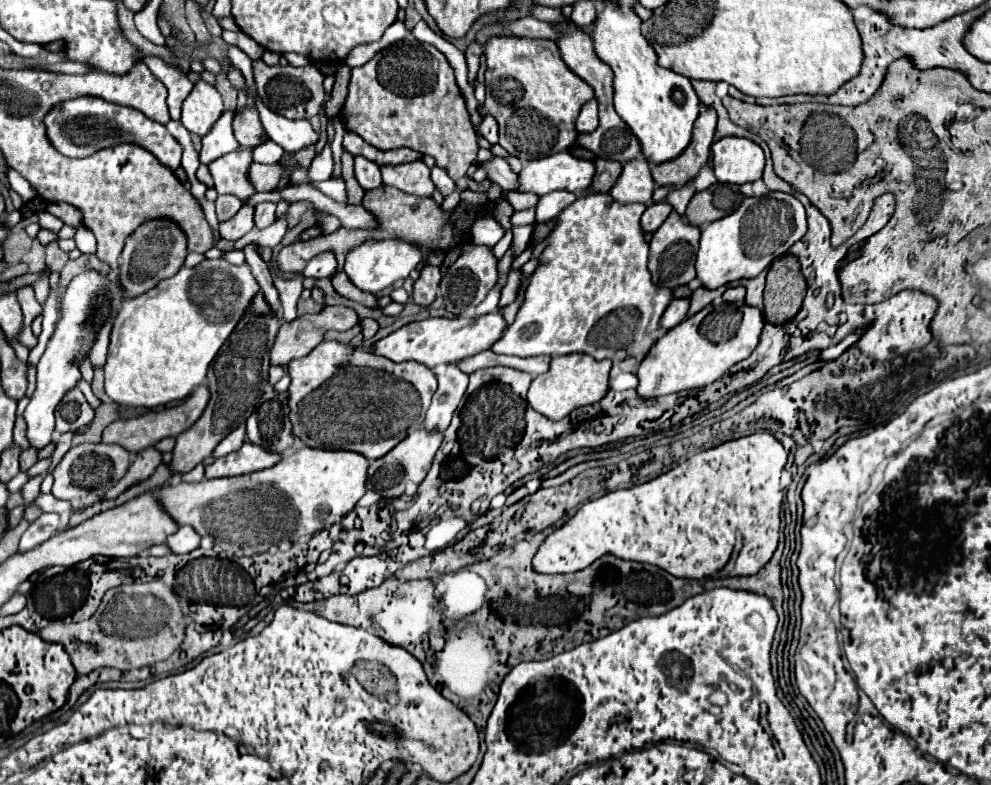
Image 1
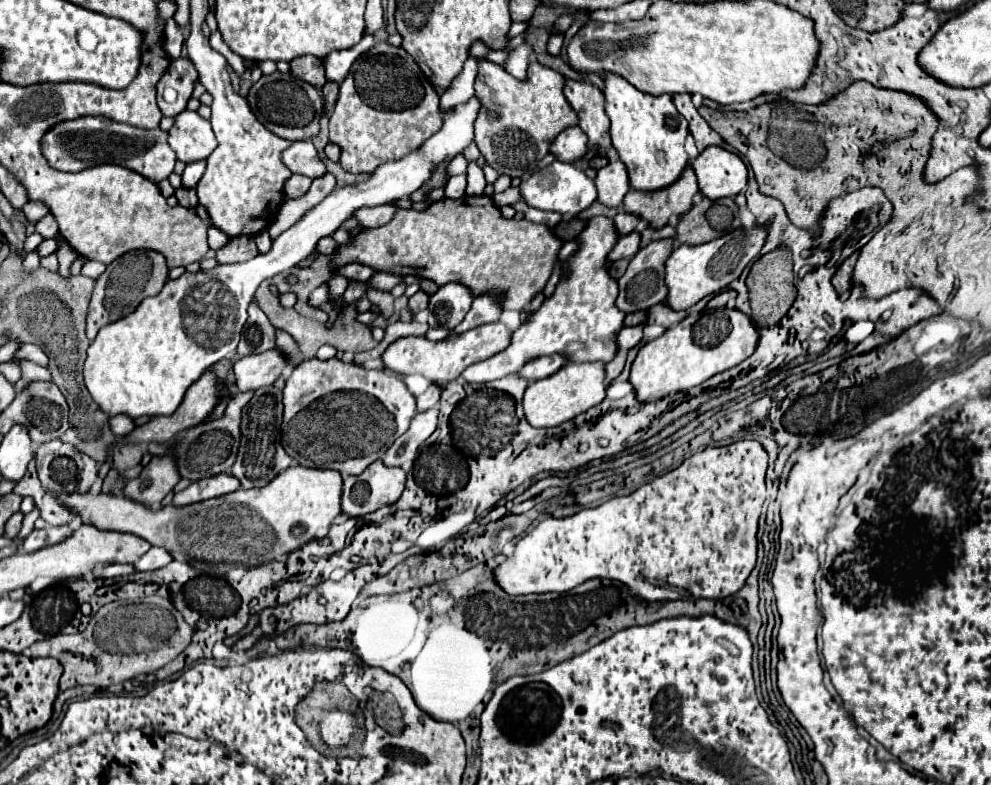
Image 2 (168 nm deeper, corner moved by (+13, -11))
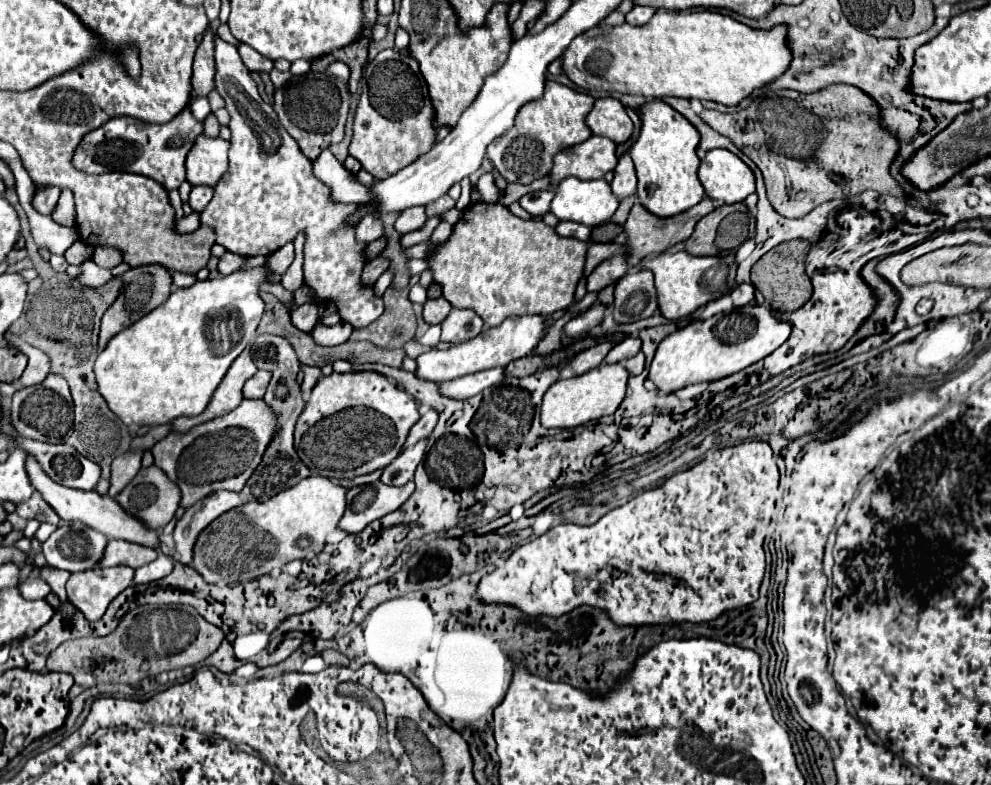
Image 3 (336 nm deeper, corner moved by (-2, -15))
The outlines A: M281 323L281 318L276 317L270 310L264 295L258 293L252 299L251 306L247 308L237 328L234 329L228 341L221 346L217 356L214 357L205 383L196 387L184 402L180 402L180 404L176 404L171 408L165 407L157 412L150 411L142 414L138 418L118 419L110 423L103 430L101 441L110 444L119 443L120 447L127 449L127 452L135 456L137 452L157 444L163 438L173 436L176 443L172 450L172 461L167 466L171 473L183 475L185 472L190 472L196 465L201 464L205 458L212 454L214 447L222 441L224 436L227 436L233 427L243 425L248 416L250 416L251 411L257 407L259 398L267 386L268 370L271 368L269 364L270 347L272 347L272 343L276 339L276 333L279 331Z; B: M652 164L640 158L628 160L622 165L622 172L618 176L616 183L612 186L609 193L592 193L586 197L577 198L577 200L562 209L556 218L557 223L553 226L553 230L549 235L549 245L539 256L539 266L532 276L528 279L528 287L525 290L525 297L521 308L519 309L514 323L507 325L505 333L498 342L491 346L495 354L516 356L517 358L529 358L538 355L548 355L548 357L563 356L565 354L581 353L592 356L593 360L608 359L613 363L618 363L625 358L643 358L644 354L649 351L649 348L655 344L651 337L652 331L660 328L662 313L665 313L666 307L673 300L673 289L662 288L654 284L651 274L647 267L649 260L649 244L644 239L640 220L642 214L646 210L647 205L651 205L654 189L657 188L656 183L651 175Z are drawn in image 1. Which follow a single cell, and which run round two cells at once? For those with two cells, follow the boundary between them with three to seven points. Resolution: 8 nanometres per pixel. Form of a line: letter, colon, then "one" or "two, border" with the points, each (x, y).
A: two, border (206, 382), (210, 394), (203, 411), (187, 429), (174, 436)
B: two, border (608, 193), (618, 202), (639, 202), (646, 205)

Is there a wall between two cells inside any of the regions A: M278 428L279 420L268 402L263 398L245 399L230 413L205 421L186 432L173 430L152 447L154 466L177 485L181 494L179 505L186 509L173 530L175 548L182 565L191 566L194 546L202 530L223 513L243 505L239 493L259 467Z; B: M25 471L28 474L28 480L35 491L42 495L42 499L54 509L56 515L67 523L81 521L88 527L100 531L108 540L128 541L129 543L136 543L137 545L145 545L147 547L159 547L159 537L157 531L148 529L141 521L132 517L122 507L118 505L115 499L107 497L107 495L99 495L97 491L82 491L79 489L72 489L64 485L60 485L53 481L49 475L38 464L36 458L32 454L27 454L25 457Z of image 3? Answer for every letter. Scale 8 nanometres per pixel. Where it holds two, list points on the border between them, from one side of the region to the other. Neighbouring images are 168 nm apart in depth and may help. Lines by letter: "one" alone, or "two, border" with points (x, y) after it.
A: two, border (238, 493), (223, 489), (216, 490), (186, 509)
B: one

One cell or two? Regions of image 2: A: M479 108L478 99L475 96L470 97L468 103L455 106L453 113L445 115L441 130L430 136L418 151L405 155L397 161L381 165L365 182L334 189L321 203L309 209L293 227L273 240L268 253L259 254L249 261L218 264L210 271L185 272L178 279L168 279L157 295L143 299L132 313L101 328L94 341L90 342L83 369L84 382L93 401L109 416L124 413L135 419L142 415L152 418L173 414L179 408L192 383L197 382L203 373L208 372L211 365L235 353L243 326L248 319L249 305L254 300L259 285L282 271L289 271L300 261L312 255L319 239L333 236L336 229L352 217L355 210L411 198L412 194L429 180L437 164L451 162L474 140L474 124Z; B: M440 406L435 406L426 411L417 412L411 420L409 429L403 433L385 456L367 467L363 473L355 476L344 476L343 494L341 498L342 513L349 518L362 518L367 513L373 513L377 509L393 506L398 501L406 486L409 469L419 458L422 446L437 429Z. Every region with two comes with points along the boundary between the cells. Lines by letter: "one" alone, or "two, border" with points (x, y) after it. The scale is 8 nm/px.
A: one
B: two, border (382, 459), (389, 466), (401, 466), (408, 470)

